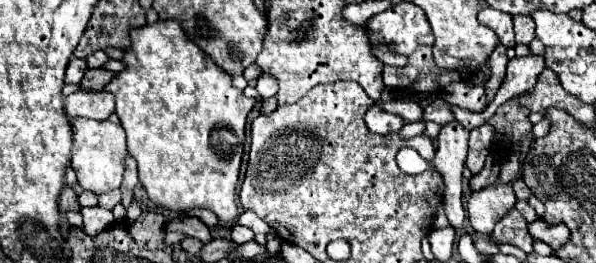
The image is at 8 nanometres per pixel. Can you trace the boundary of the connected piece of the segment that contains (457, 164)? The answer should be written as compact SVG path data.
M452 121L440 129L438 149L434 157L434 167L440 171L446 183L444 201L446 201L446 217L454 229L464 223L464 207L462 207L462 169L468 153L468 131Z

